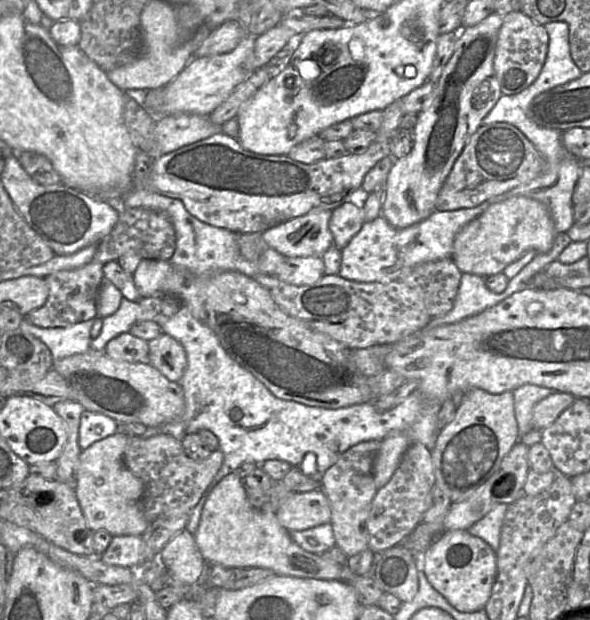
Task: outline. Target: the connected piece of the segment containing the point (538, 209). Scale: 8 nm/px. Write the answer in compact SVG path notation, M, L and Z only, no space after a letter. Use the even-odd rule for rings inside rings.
M514 196L490 205L482 214L461 228L453 242L452 259L462 273L485 278L502 273L509 264L519 259L529 250L534 250L537 253L549 252L553 247L557 234L550 212L543 203L524 196Z

